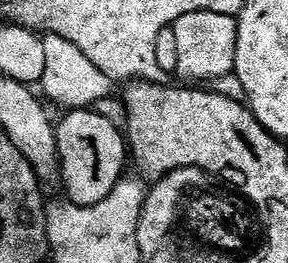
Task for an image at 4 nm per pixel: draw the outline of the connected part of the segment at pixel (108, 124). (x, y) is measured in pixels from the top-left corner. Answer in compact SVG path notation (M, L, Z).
M93 108L86 109L73 109L63 114L64 118L59 118L56 125L56 146L58 147L58 155L60 156L60 176L62 178L62 189L65 189L67 200L71 201L73 205L97 205L102 202L102 199L106 199L114 187L121 181L121 178L125 176L126 170L124 170L124 160L127 162L130 157L130 150L126 144L125 134L122 132L121 126L111 121L109 117L102 118L96 114Z

